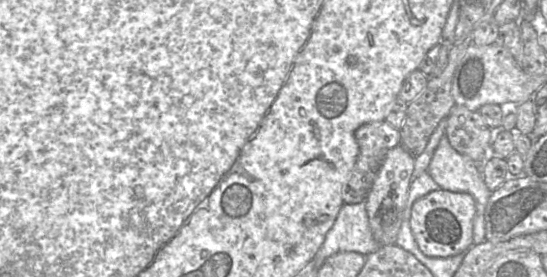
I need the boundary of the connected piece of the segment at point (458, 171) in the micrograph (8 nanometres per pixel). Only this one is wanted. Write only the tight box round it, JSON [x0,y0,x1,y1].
[427,133,491,245]

